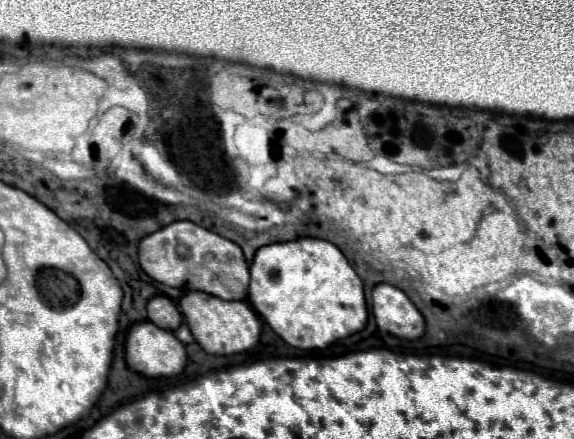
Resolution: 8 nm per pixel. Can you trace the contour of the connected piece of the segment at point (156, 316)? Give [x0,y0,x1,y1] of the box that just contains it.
[148,296,182,330]

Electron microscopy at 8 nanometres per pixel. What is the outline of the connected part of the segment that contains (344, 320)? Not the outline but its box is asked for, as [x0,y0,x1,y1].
[250,238,368,350]

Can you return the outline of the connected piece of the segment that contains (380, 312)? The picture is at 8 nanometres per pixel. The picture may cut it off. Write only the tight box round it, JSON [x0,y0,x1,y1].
[372,284,424,340]

